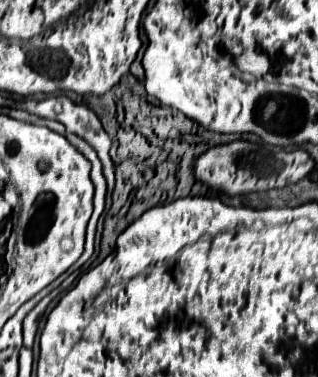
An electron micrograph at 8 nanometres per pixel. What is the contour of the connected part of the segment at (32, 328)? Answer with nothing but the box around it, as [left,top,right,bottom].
[23,286,63,348]

